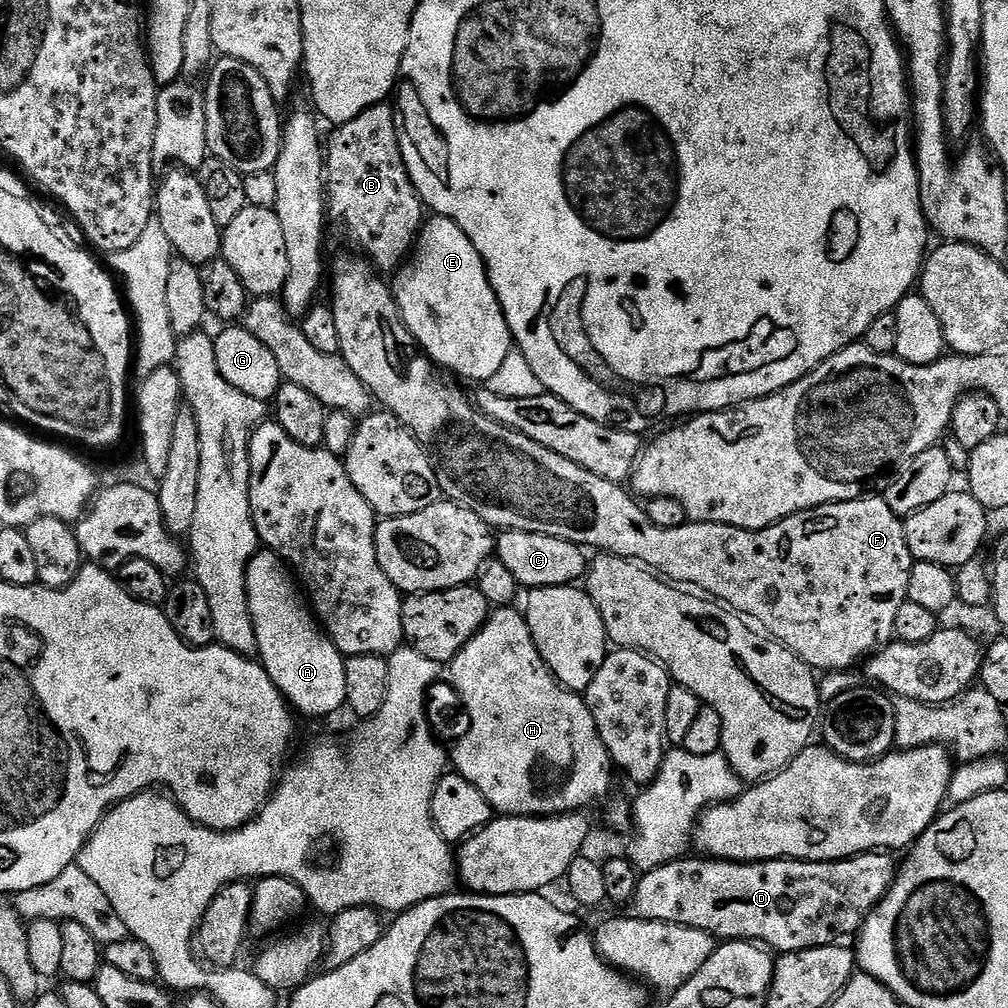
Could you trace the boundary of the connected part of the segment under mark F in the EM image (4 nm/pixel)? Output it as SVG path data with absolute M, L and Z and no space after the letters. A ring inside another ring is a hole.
M355 258L356 260L344 260L336 268L336 281L332 284L332 300L330 307L334 314L334 323L338 326L338 342L340 343L339 355L362 378L362 382L372 393L375 403L383 411L393 412L401 422L407 426L414 434L414 438L421 444L432 458L432 465L436 471L436 477L440 483L441 493L453 504L460 504L468 508L478 518L485 520L488 525L496 530L522 530L523 532L533 532L534 534L546 534L554 538L569 540L575 544L583 546L585 549L600 548L601 553L609 556L621 556L627 560L635 560L637 564L651 570L655 575L677 585L692 586L688 584L697 584L701 593L707 594L713 601L735 610L741 617L751 618L771 639L779 640L784 647L789 648L799 660L803 660L809 668L819 670L827 674L833 672L846 672L855 669L856 663L867 661L868 657L879 652L886 644L893 643L896 631L894 622L898 615L898 609L908 599L908 587L910 586L910 570L914 563L914 557L910 546L906 542L904 533L904 520L890 510L890 506L884 501L883 495L864 494L858 500L838 500L835 504L823 504L817 508L811 508L805 512L794 514L785 520L779 520L777 524L772 524L769 528L763 528L755 532L754 530L742 530L738 526L726 526L725 524L698 524L689 522L678 526L677 528L663 528L654 526L650 518L644 512L641 501L627 487L606 482L606 478L598 478L598 474L590 474L590 470L582 470L574 462L562 458L562 454L554 454L554 450L546 450L546 446L538 446L526 434L518 434L514 429L502 426L494 422L486 414L482 414L479 408L472 403L467 395L463 396L452 384L447 384L443 380L441 369L433 364L427 356L416 354L416 357L405 366L404 372L400 372L400 364L404 364L414 352L414 341L410 330L404 325L404 319L400 317L400 310L396 307L396 293L391 287L384 285L385 277L377 269L368 263L367 259Z

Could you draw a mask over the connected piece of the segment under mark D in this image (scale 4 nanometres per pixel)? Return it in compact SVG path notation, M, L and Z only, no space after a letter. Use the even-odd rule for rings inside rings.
M879 851L865 852L862 856L854 856L846 860L755 860L749 864L739 864L733 860L717 860L715 858L699 858L700 860L688 860L681 858L672 860L669 864L660 864L656 868L649 868L636 881L636 892L632 896L630 909L633 917L642 920L661 920L671 924L681 924L690 926L698 930L706 930L710 935L720 942L730 940L747 940L749 942L759 942L767 946L773 953L783 954L786 952L801 952L807 948L821 948L827 944L835 944L843 941L843 936L855 937L861 926L877 906L882 902L882 898L892 888L896 881L898 871L897 861L892 861L888 854L881 854Z

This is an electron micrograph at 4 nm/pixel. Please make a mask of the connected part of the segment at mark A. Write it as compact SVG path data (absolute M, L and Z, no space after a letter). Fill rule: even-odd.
M258 550L246 570L246 590L258 642L259 663L264 665L289 705L304 716L332 716L339 708L343 709L346 704L346 657L318 623L293 569L277 552Z

